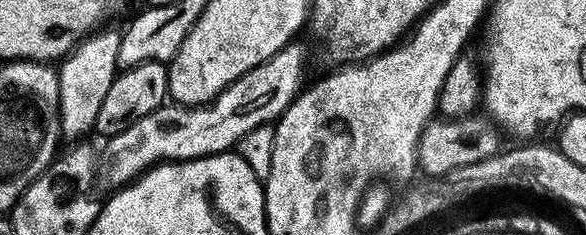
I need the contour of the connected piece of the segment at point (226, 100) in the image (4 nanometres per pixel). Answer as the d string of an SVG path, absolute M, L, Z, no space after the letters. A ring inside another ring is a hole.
M294 41L286 45L279 53L275 53L267 61L255 65L243 77L239 77L227 89L223 89L210 103L184 103L166 102L164 107L155 109L155 113L147 113L131 129L123 129L123 133L112 136L108 140L109 151L113 154L113 179L117 185L124 185L137 178L143 171L158 163L182 163L188 159L202 159L208 155L224 155L232 152L241 142L241 138L251 133L256 127L264 127L280 119L301 94L305 79L305 51L300 47L300 42Z

